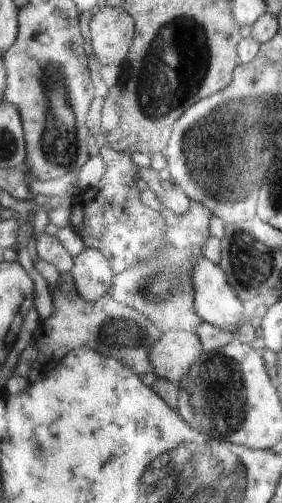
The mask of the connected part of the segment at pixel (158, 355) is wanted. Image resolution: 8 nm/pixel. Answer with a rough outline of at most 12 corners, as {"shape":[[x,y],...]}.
{"shape":[[164,332],[150,350],[156,375],[180,381],[200,353],[193,332]]}

